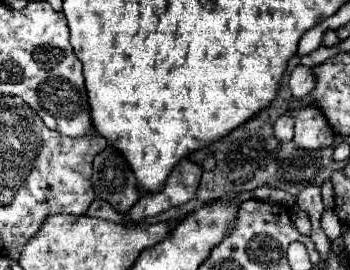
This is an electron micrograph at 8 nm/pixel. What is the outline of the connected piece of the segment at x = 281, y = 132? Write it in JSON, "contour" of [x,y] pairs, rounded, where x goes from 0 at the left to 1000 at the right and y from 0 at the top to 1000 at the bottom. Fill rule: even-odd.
{"contour":[[[800,430],[789,444],[789,459],[783,459],[783,511],[794,526],[829,526],[834,519],[834,496],[840,496],[834,474],[840,474],[834,467],[834,437],[829,430]]]}

